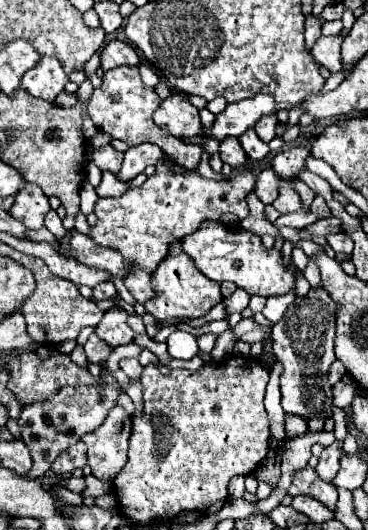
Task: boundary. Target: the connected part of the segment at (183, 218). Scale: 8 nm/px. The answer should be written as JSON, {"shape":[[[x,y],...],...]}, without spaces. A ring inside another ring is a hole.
{"shape":[[[157,163],[155,175],[147,177],[147,181],[139,189],[129,189],[121,197],[97,199],[95,215],[99,217],[97,225],[91,227],[91,239],[97,245],[113,247],[123,253],[125,261],[135,263],[137,271],[131,271],[125,277],[125,285],[131,295],[145,303],[155,293],[151,289],[151,275],[157,265],[167,257],[167,247],[171,237],[183,239],[193,233],[201,221],[211,219],[219,221],[223,213],[233,213],[240,220],[249,215],[245,195],[255,189],[255,177],[251,173],[241,173],[229,181],[203,179],[199,175],[173,175],[163,163]]]}

